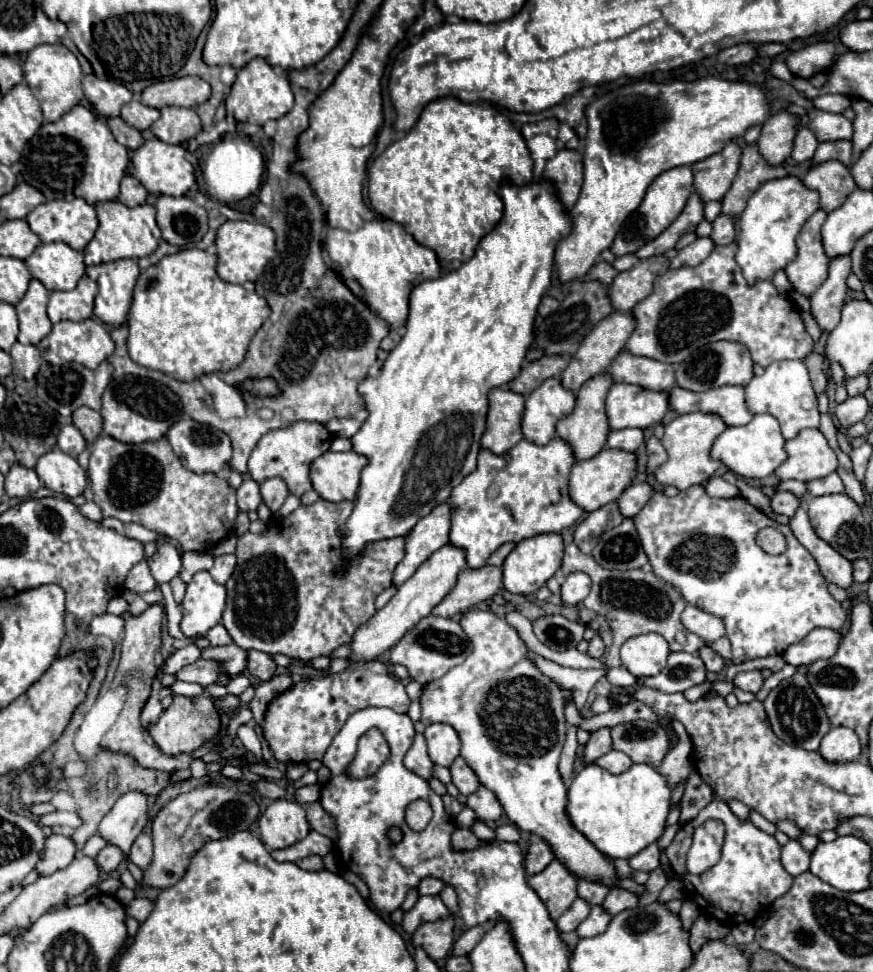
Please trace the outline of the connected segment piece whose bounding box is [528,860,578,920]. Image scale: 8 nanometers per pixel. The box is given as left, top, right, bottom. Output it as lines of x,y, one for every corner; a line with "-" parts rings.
552,860
540,874
528,878
528,886
532,886
532,890
540,896
552,920
558,920
560,914
566,912
578,898
576,884
576,876
572,876
568,868
560,864
560,860

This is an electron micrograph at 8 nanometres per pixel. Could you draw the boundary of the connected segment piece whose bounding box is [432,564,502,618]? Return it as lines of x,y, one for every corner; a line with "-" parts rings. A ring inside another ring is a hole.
484,566
472,572
470,568
458,574
454,588
448,596
432,610
434,616
450,618
456,612
464,612
484,600
490,600
502,588
502,568

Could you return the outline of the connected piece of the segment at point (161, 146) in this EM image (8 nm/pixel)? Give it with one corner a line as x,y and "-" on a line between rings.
150,138
138,150
134,150
132,164
134,164
134,176
144,184
144,188
150,194
156,194
156,196
160,196
160,194
184,196
190,190
190,186
196,182
194,168
186,160
186,150
182,146
166,144
158,138

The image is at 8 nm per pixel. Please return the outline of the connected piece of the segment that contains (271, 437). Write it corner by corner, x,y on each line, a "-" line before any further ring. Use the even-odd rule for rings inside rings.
294,422
292,426
270,430
260,438
256,448
252,450
248,460
248,474
258,484
262,484
268,478
282,478
292,494
302,496
306,490
312,488
312,482
308,480
312,460
328,452
330,442
332,436
326,430
326,426
316,422

